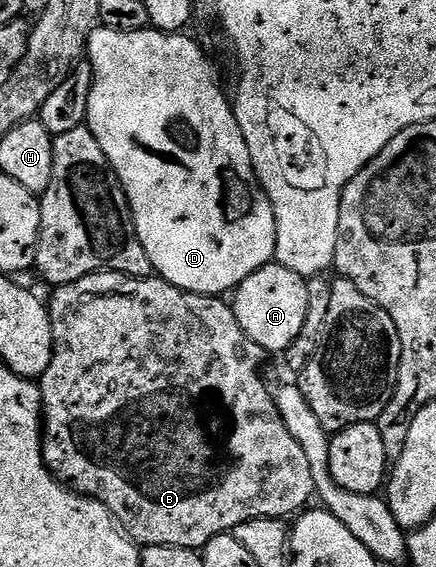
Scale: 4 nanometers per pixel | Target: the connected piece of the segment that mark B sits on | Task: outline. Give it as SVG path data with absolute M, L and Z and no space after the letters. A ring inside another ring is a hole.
M97 271L63 287L54 288L50 293L53 355L49 367L37 380L43 402L43 462L52 475L66 483L72 491L104 503L127 538L140 548L173 545L202 549L209 541L213 541L213 537L234 532L235 527L245 521L261 517L291 517L310 504L307 502L313 499L315 486L313 476L309 473L309 460L305 458L301 445L293 441L293 433L285 429L285 421L281 421L281 413L271 398L268 384L263 384L259 376L259 366L263 363L265 352L243 332L230 302L214 295L182 291L158 277L134 279L132 275L122 275L120 271Z

